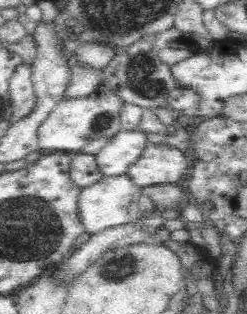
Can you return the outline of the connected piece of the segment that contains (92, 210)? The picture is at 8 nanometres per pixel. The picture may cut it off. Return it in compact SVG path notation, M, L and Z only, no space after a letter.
M124 174L118 177L103 177L98 183L79 188L75 201L76 215L83 232L96 235L107 227L114 227L135 220L142 212L139 205L139 188Z

